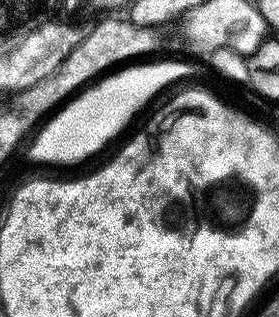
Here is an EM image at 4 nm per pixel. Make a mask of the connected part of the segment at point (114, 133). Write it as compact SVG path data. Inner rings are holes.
M185 60L149 63L153 62L137 62L122 67L76 93L40 125L39 131L32 137L30 158L40 166L53 170L57 180L77 180L77 176L93 176L93 172L97 172L99 177L143 130L157 120L161 98L167 98L171 104L189 90L181 88L181 84L195 71L193 64ZM69 164L77 164L77 168L69 168Z

